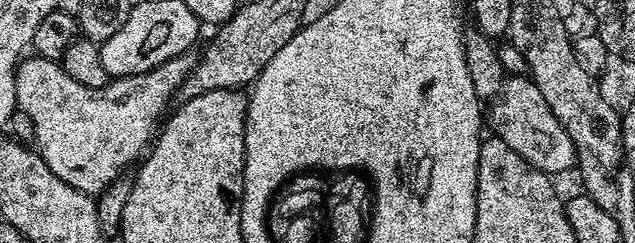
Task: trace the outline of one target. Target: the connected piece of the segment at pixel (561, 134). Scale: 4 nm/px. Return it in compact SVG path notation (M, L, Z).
M509 77L491 106L491 133L510 144L510 148L514 148L514 152L518 152L518 156L526 159L535 170L541 170L549 176L557 176L556 174L562 173L563 170L572 170L577 165L575 144L555 118L546 104L545 97L530 77Z

